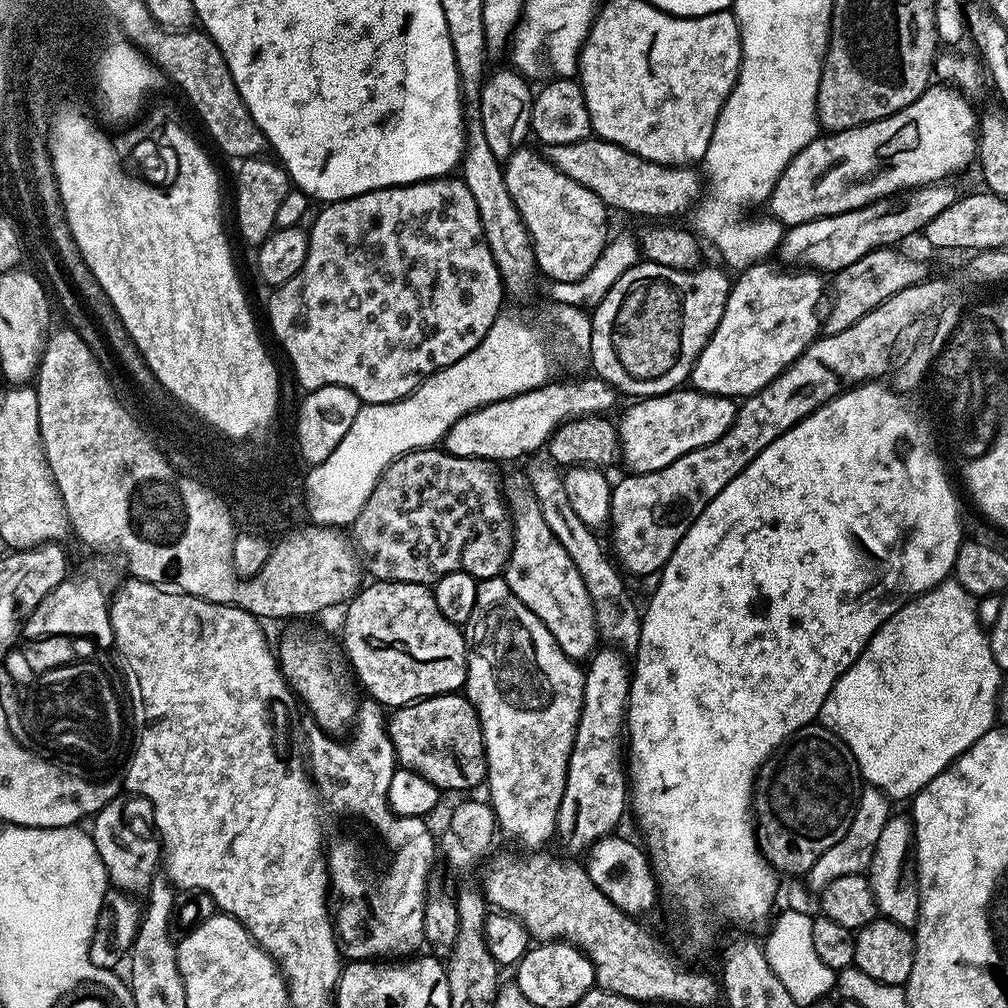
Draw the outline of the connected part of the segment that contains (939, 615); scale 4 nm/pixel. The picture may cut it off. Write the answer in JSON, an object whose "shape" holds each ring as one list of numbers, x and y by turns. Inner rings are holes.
{"shape":[[949,578,928,592,923,592,921,596,915,596,909,604,903,604,894,614,883,624,882,627,870,638,870,642,862,650,862,654,852,663,844,673,834,682,826,702,822,702,818,720,825,728,829,728,832,733,840,739,850,750,857,768,865,785,876,788,883,792,889,801,907,801,909,798,921,792,934,777,942,774,954,761,961,756,982,734,986,734,998,720,998,701,1000,699,1000,685,1002,683,1002,669,992,653,992,641,985,625,980,623,980,617,976,614,977,597,971,596,955,578]]}

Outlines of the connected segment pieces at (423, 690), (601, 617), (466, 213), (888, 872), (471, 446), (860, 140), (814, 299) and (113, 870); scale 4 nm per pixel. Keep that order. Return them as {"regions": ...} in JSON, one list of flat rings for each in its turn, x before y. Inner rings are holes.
{"regions":[[[378,580,369,583,369,585,369,588,368,585,361,587,360,591,356,593,351,603,347,605,346,611,348,613,344,616,344,644,342,643,342,652,350,665,351,671,354,673,355,679,358,681,359,687,361,689,364,687,371,699,388,710,395,710,407,704,413,704,415,700,425,700,431,696,444,696,447,692,459,693,463,689,464,679,468,673,466,636,465,633,460,633,462,631,457,625,452,624,442,616,442,612,438,610,433,589,426,584,407,584,406,582,394,582,393,580]],[[545,462,541,468,530,469,526,472,526,476,532,491,536,494,536,501,542,510,546,526,565,547,586,583,587,593,590,594,591,604,594,606,595,626,599,639,607,645,619,648,625,655,635,655,641,638,641,611,627,596,623,575,615,563,610,558,610,561,608,560,599,540,595,537,597,535,575,513,566,495,563,475,558,471,557,465]],[[441,178,403,184,397,188,379,188,358,194,354,198,325,203,321,208,324,209,317,214,312,228,307,229,308,253,306,262,302,262,302,270,298,270,298,274,294,274,294,278,285,284,279,285,273,291,276,293,268,300,268,324,272,327,277,342,284,347,284,352,296,371,296,380,304,387,305,393,316,391,320,387,340,386,352,391,364,404,389,404,406,398,425,378,458,362,458,358,470,354,470,350,474,350,474,346,486,338,490,326,494,326,502,314,503,308,500,307,504,304,506,289,484,237,482,222,478,218,478,202,474,202,474,194,470,194,463,179]],[[907,815,888,817,886,827,878,838,878,847,874,850,874,862,870,862,866,875,874,890,877,913,898,926,915,929,920,921,920,886,916,879,912,822]],[[595,374,589,377,589,380,568,380,565,384,549,382,509,400,499,400,468,412,450,426,442,441,443,451,452,456,473,456,475,460,493,462,520,460,539,448,541,451,556,429,568,420,611,413,618,399,616,389]],[[943,82,933,83,910,106,881,120,847,128,841,132,817,135,793,158,790,166,778,178,766,201,767,215,785,226,817,220,823,216,842,214,864,208,887,196,921,188,924,184,939,184,952,178,968,163,977,159,978,112,972,109,967,95,959,88]],[[765,262,763,264,755,264,749,268,743,269,739,273,740,276,735,277,734,283,731,285,728,293,728,301,724,307,724,313,720,319,720,325,714,330,714,334,706,342,706,346,702,350,700,357,696,359,696,365,692,368,692,375,690,377,690,384,695,391,708,392,712,396,731,396,733,398,747,398,761,392,770,382,774,382,774,378,778,378,785,372,785,370,793,364,798,357,805,352,812,344,813,340,817,339,822,332,822,308,820,312,820,299,824,296,824,280,825,277,815,270,792,270,787,276,784,272,779,272,778,269,772,265,772,262]],[[141,796,128,799,132,800,117,798,107,801,103,810,93,817,94,828,91,828,90,835,108,871,109,883,119,891,138,896,147,893,158,872,162,845,150,829,153,823,152,804]]]}

